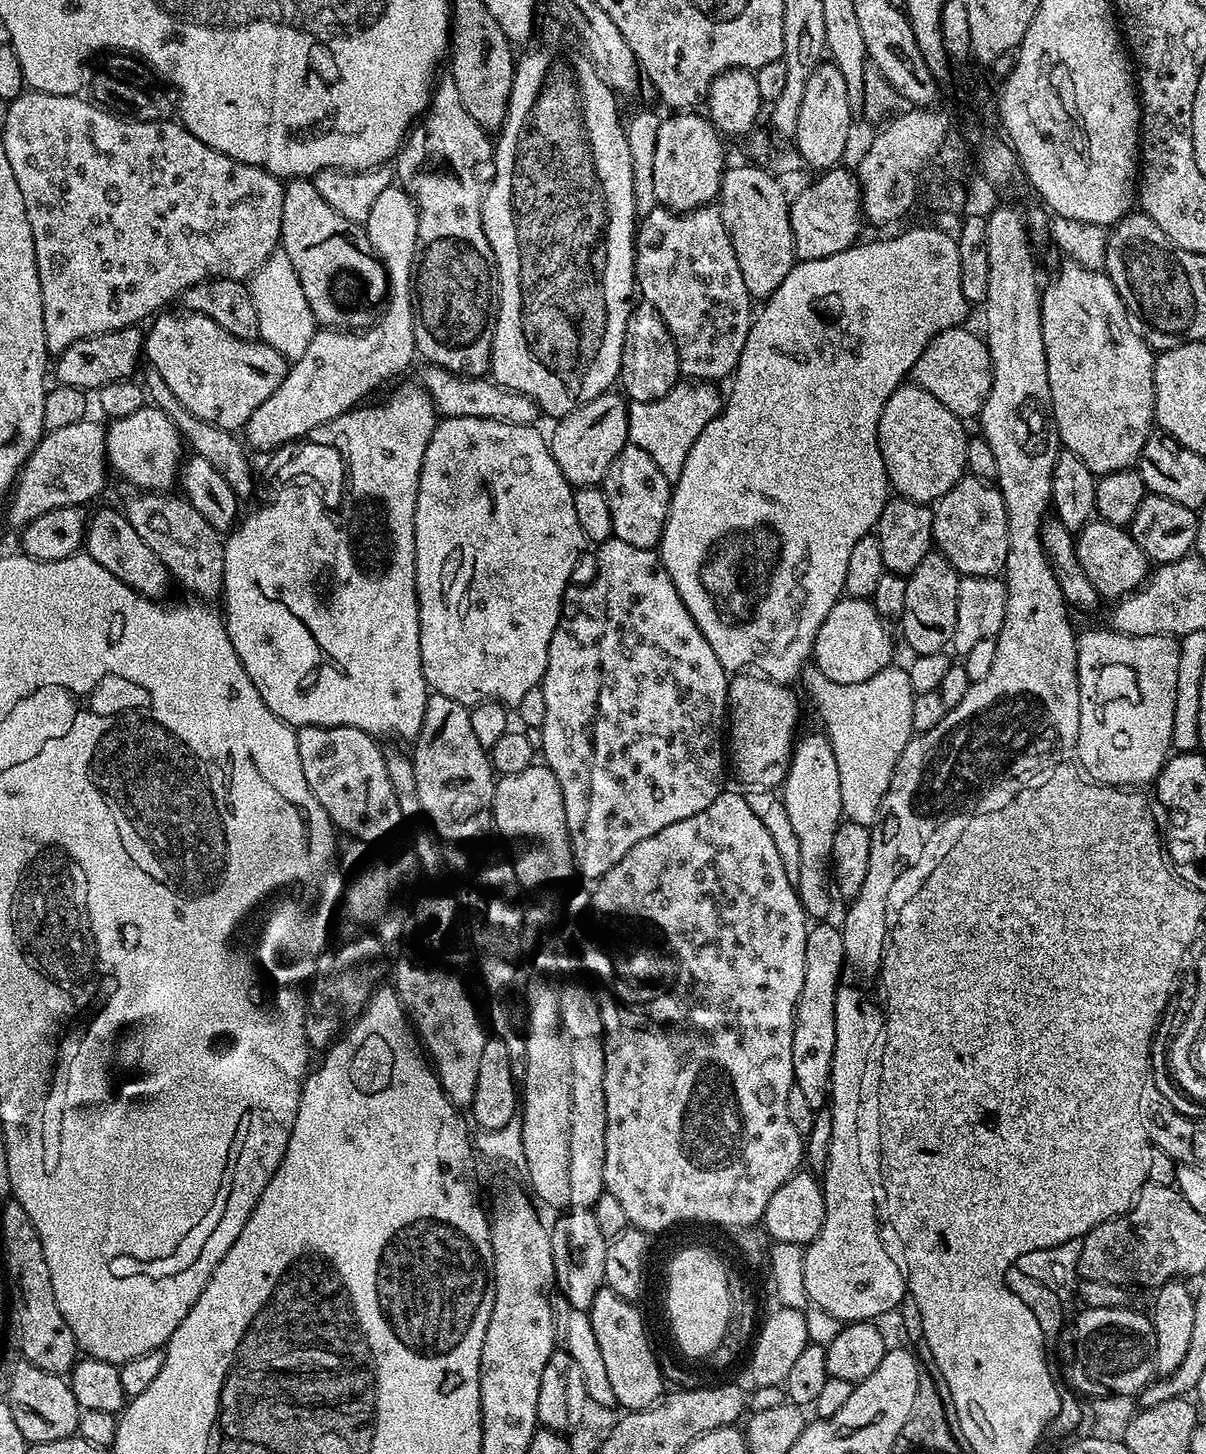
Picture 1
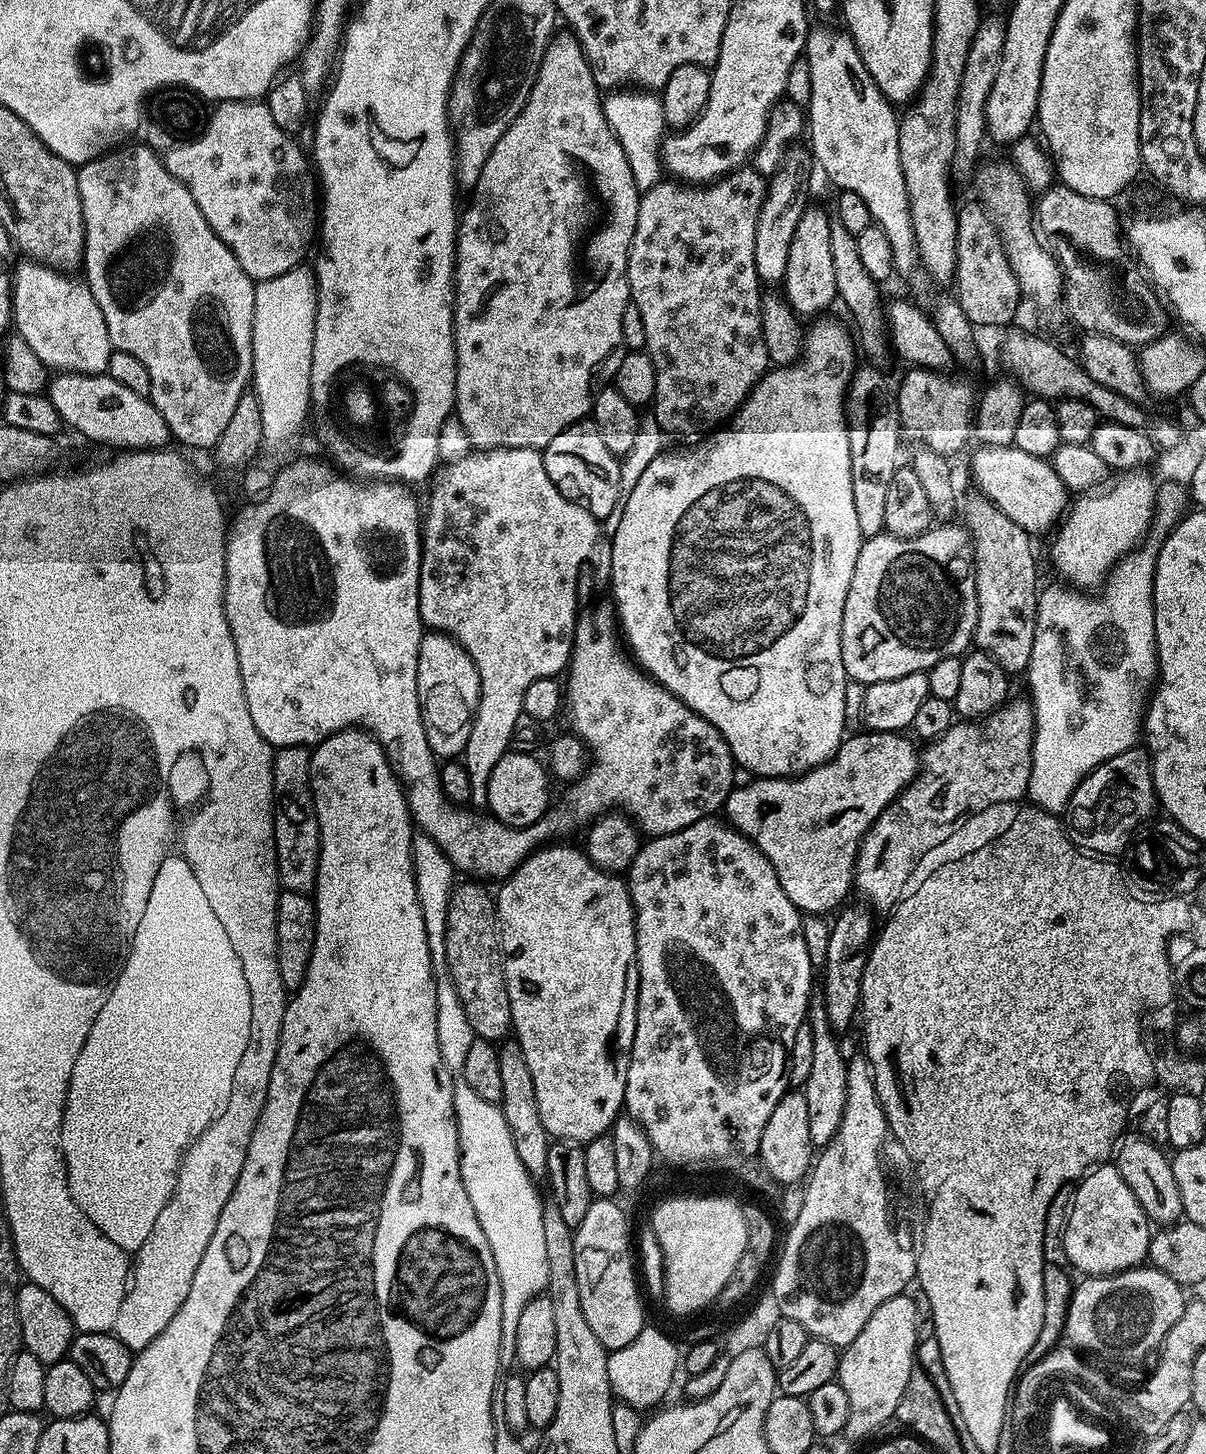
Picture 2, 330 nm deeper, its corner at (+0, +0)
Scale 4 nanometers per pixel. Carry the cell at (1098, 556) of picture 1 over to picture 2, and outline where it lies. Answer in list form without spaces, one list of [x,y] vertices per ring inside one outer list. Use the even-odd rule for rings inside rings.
[[[1015,446],[977,447],[972,456],[972,480],[977,484],[979,495],[985,496],[1010,522],[1018,522],[1022,530],[1030,534],[1051,533],[1064,519],[1070,507],[1070,493],[1058,478],[1054,466],[1043,456],[1026,454],[1026,450]]]

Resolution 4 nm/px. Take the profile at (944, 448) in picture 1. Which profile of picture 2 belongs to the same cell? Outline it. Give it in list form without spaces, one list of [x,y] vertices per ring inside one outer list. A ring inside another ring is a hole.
[[[830,219],[830,250],[834,257],[834,282],[836,283],[836,295],[839,303],[848,307],[848,312],[852,315],[852,320],[856,323],[855,335],[858,337],[859,347],[869,356],[869,361],[880,362],[884,355],[890,352],[889,333],[886,327],[885,317],[882,315],[882,304],[880,308],[880,288],[881,285],[874,278],[870,278],[870,274],[866,274],[866,266],[862,266],[862,258],[858,258],[858,248],[856,246],[856,237],[850,234],[850,230],[846,230],[846,226],[842,226],[842,222],[838,219]]]

